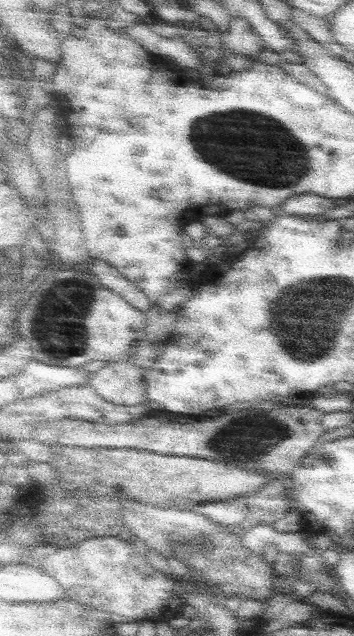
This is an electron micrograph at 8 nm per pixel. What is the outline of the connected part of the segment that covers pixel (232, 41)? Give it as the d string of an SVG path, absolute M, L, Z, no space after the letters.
M235 17L235 21L230 21L231 27L225 35L221 35L221 41L229 53L235 55L245 55L247 59L255 61L255 57L265 50L261 37L250 27L251 23L243 17Z

